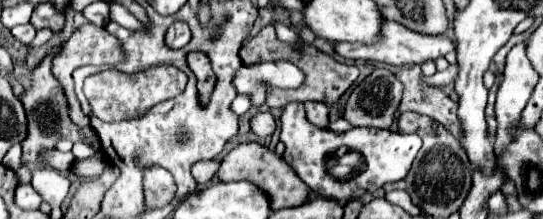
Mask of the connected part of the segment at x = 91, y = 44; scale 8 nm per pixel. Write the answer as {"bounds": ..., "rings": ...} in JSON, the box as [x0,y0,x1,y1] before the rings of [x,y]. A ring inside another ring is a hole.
{"bounds":[52,24,126,128],"rings":[[[86,24],[86,26],[80,26],[70,40],[64,42],[64,46],[60,46],[60,52],[52,58],[52,74],[54,78],[62,84],[64,92],[66,92],[66,98],[68,98],[68,114],[70,114],[70,120],[84,128],[84,126],[90,126],[86,114],[80,110],[80,102],[74,94],[74,84],[72,84],[72,72],[78,68],[78,66],[84,66],[84,64],[104,64],[104,66],[110,66],[110,64],[116,64],[116,62],[124,62],[126,60],[126,54],[124,54],[124,48],[122,48],[122,42],[108,34],[106,28],[102,26],[94,26],[94,24]]]}

